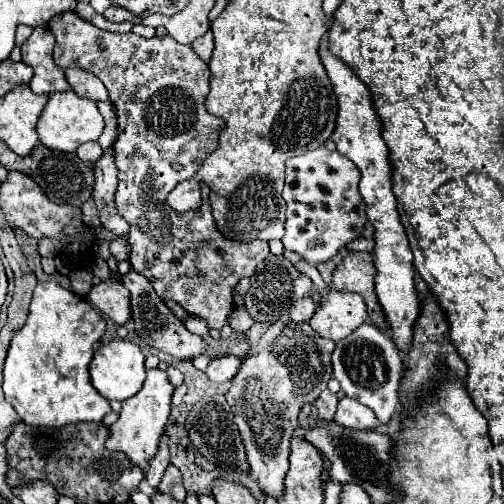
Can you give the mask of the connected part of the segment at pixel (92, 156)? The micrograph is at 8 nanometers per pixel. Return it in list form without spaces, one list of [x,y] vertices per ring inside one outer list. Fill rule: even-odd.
[[[89,141],[89,143],[85,143],[85,145],[81,145],[79,149],[77,149],[77,155],[81,157],[81,159],[87,159],[87,161],[97,161],[101,155],[103,155],[103,151],[101,151],[101,147],[99,147],[99,143],[97,141]]]

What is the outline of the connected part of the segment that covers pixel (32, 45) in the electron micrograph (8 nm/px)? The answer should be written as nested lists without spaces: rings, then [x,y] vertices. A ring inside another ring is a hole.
[[[35,27],[31,37],[21,45],[23,63],[33,67],[35,71],[29,83],[33,93],[51,95],[55,91],[71,89],[71,85],[65,79],[63,69],[53,63],[53,45],[55,45],[55,39],[49,27]]]

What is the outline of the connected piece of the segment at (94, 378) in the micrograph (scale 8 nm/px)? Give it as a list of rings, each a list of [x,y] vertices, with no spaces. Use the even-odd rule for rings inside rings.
[[[113,339],[109,343],[103,343],[97,347],[95,357],[89,365],[89,373],[91,373],[91,383],[97,387],[97,391],[105,397],[105,399],[117,399],[117,401],[125,401],[129,397],[133,397],[143,381],[145,381],[145,355],[141,353],[141,349],[127,341],[127,339]]]

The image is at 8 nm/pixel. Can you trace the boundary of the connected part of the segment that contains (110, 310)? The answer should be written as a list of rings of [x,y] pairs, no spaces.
[[[99,285],[91,291],[91,303],[113,323],[125,325],[131,317],[129,291],[123,285]]]

